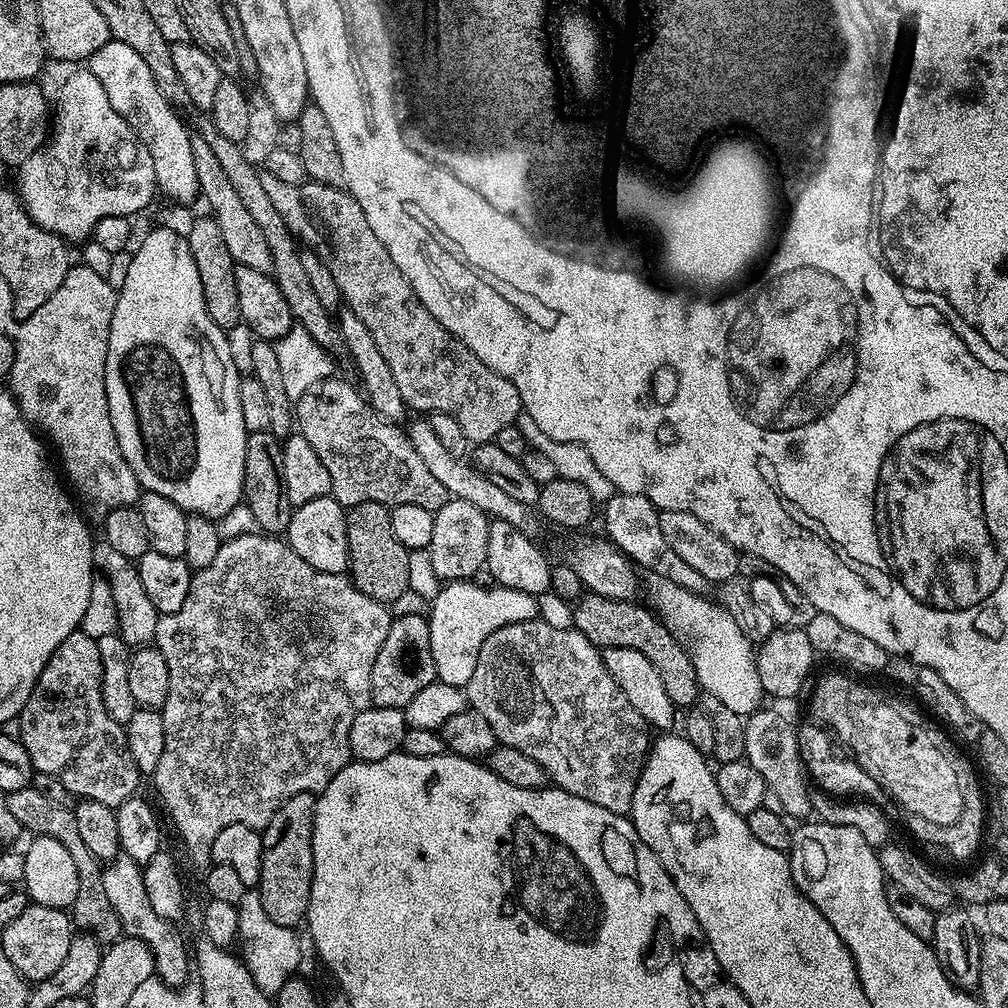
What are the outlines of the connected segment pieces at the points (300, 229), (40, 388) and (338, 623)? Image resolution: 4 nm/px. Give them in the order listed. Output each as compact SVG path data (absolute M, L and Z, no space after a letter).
M266 170L260 172L260 177L262 178L262 186L266 186L266 194L270 198L270 202L274 202L274 210L278 210L278 214L282 214L282 218L286 222L286 226L292 232L292 235L303 241L311 251L316 252L318 258L322 258L322 262L326 262L326 266L330 266L330 274L334 274L334 282L338 282L341 301L343 301L347 308L354 310L354 314L358 314L358 318L362 318L362 323L369 328L370 335L374 338L374 343L378 345L378 350L382 350L382 358L386 358L386 363L389 364L390 371L394 374L394 382L398 386L398 391L402 393L405 405L407 405L411 411L412 408L416 411L413 413L427 414L430 412L445 412L446 414L450 414L450 418L455 418L457 422L462 425L462 431L466 433L466 438L473 445L493 443L497 434L502 431L505 426L510 426L516 422L516 419L518 419L522 411L518 390L514 390L514 386L509 380L502 378L494 370L490 370L486 366L486 362L479 360L461 340L455 340L454 337L432 317L430 310L426 310L422 306L418 294L414 294L414 290L410 286L408 279L398 270L398 266L394 266L394 258L390 258L390 254L386 254L386 246L382 246L382 242L378 242L378 234L374 234L374 230L370 230L370 226L366 222L366 214L362 214L362 206L358 206L358 202L348 191L344 188L331 188L325 184L315 182L305 182L301 185L282 182L280 179L271 176Z
M84 264L78 265L77 268L76 265L69 267L62 286L58 286L58 290L54 290L54 294L50 294L50 298L46 298L46 302L42 302L42 306L38 306L38 310L34 310L34 314L30 314L25 320L19 321L18 327L20 329L17 330L16 336L14 335L16 357L6 377L7 387L12 395L15 396L16 405L20 407L20 415L25 416L33 428L43 433L47 443L51 445L54 452L54 447L56 447L56 452L60 455L61 462L64 463L65 473L63 472L63 475L66 477L66 480L66 475L68 475L69 481L67 480L67 483L70 485L71 491L75 493L79 503L85 509L87 509L86 507L93 508L98 514L97 517L100 518L107 516L110 510L133 507L139 501L142 491L134 470L130 470L130 462L126 462L126 458L122 454L122 446L118 446L118 438L114 434L114 422L110 420L110 406L106 400L106 350L108 349L108 339L110 338L110 318L114 318L116 293L117 289L110 286L108 277L103 271L95 272L94 269L87 268Z
M256 530L223 541L214 562L193 571L186 602L182 602L174 614L160 616L156 621L154 644L160 649L162 658L166 658L166 666L170 666L170 694L162 709L166 747L162 749L162 759L158 762L154 779L189 858L200 870L212 864L214 838L218 838L226 826L241 824L263 830L270 818L274 818L276 811L290 798L294 798L294 794L323 792L325 786L349 764L352 756L350 726L354 726L354 718L372 704L374 658L378 658L378 650L382 650L382 642L386 642L386 634L390 634L393 619L389 605L358 590L347 575L314 570L314 566L310 566L310 562L302 562L302 558L298 558L298 554L294 554L294 550L283 539Z

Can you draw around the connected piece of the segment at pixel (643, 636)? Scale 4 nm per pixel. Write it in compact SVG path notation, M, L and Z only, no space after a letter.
M585 594L575 601L573 625L577 632L589 640L597 648L603 650L610 647L625 647L638 650L646 656L647 661L658 670L662 683L666 686L666 693L677 709L684 710L701 695L699 680L695 674L695 666L689 656L688 649L678 639L677 634L668 628L667 624L658 618L655 611L646 609L640 602L626 600L611 600L601 596Z

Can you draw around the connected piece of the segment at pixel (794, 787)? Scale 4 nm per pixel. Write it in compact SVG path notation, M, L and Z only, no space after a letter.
M767 706L761 707L753 712L744 721L744 729L746 730L746 750L745 757L750 766L754 766L754 770L758 770L758 774L762 774L762 782L764 783L767 795L777 800L779 811L785 817L804 816L800 818L808 818L813 815L812 803L810 802L810 780L806 775L805 766L800 758L799 744L796 741L797 729L784 716L779 716L772 708Z

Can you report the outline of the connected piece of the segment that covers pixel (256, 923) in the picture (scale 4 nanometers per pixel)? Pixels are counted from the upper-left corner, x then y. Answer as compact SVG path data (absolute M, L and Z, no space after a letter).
M249 891L238 907L242 921L242 944L244 940L244 952L242 951L244 965L250 970L262 994L275 997L276 992L282 990L284 983L295 973L292 971L300 964L300 940L293 929L278 926L278 922L272 921L267 916L259 891Z

